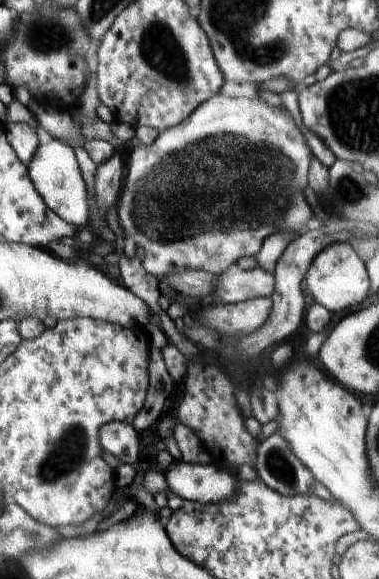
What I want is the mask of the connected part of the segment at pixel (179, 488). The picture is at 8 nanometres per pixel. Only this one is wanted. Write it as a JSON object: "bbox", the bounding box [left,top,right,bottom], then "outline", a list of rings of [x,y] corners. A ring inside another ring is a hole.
{"bbox":[164,463,237,503],"outline":[[[177,463],[164,472],[167,491],[175,493],[186,503],[223,503],[237,493],[236,474],[219,470],[213,463]]]}

